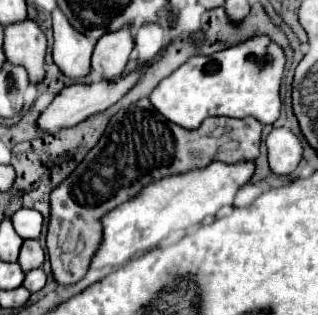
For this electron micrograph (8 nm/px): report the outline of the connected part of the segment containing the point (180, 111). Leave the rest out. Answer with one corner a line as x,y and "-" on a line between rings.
254,35
248,37
246,41
240,41
234,47
228,47
223,51
210,56
192,56
185,64
178,67
172,75
164,79
164,85
158,85
150,101
152,105
172,123
184,127
184,129
196,129
206,117
212,115
226,115
226,117
254,117
260,123
274,123
280,117
280,85
284,77
284,67
286,67
286,53
284,49
274,43
268,35

